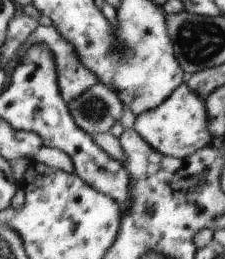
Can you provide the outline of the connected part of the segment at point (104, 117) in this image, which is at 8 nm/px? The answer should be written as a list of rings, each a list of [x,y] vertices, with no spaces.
[[[98,82],[89,92],[85,92],[83,96],[73,100],[68,104],[71,114],[75,118],[75,122],[90,135],[108,133],[115,122],[121,122],[123,114],[125,114],[125,103],[121,100],[112,88],[109,88],[103,82]]]

